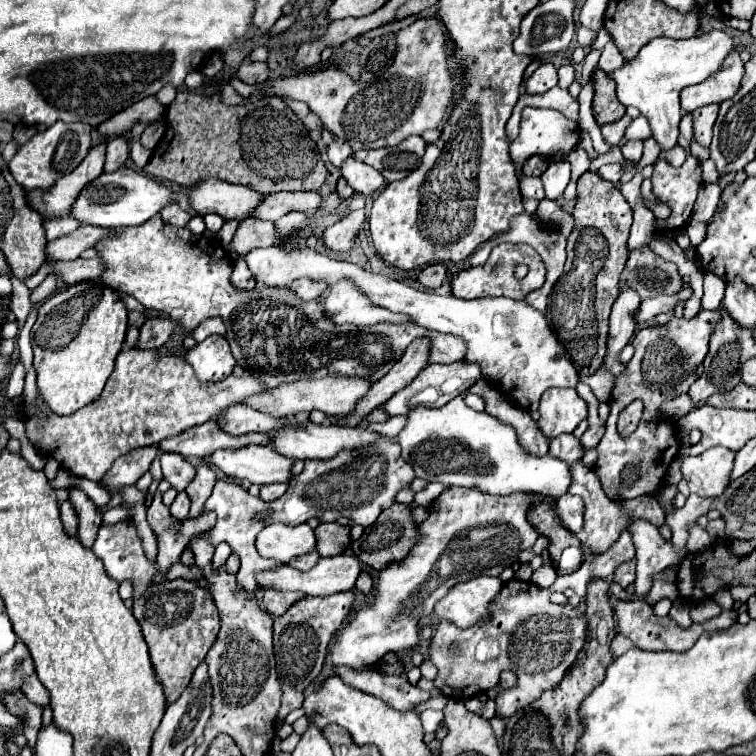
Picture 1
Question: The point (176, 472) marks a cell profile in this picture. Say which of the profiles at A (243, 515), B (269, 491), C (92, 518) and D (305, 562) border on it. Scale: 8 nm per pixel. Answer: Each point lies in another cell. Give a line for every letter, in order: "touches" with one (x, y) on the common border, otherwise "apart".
A: apart
B: apart
C: apart
D: apart

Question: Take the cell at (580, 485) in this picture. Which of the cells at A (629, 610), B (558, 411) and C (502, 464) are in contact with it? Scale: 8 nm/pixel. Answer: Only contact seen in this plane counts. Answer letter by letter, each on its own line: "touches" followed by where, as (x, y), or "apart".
A: apart
B: apart
C: touches (570, 478)

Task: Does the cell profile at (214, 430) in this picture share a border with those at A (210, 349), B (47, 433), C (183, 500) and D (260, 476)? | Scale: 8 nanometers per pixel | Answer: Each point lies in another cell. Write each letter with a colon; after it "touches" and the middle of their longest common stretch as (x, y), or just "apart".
A: apart
B: touches (185, 430)
C: apart
D: touches (237, 448)

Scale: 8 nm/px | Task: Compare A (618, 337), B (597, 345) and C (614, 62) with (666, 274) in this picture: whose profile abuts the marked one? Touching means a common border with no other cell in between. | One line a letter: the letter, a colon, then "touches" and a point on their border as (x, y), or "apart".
A: touches (633, 289)
B: touches (624, 266)
C: apart

